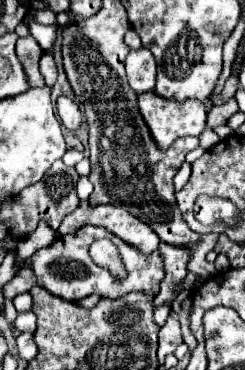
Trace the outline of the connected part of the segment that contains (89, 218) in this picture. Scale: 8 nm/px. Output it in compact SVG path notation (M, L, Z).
M80 202L80 206L62 220L60 234L62 236L72 234L78 228L89 224L102 226L102 228L114 232L118 238L130 242L132 246L140 248L146 254L158 250L158 244L160 244L158 234L152 228L148 228L148 224L140 222L130 212L124 212L122 208L116 208L112 204L102 204L96 208L90 208L88 202Z

